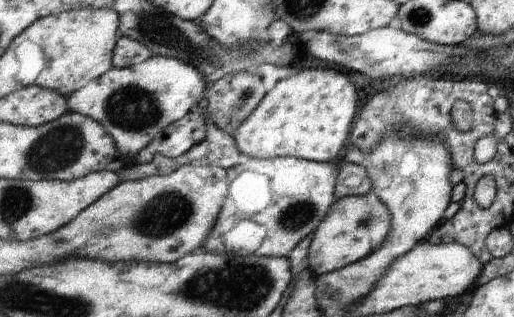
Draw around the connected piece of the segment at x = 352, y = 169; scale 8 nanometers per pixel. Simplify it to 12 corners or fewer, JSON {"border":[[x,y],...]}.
{"border":[[341,163],[335,199],[371,191],[366,169]]}

